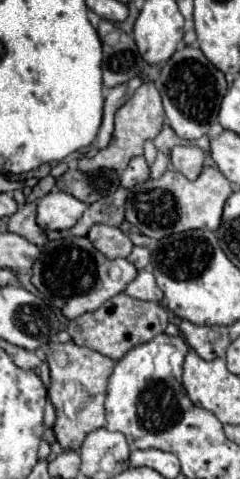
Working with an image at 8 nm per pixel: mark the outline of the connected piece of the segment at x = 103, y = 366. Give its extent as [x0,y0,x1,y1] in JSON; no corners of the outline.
[47,343,115,451]

